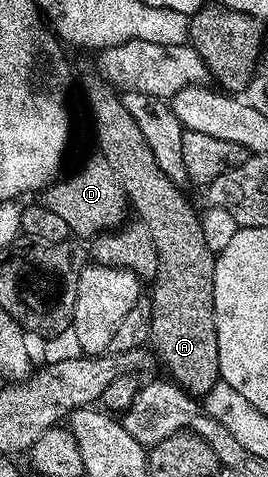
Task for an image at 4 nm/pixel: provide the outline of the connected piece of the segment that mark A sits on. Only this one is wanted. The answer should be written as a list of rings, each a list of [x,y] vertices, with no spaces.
[[[83,61],[79,65],[77,65],[77,73],[81,75],[81,87],[83,89],[83,93],[85,95],[85,99],[87,101],[87,105],[89,107],[89,111],[92,115],[91,119],[93,121],[93,131],[95,133],[95,141],[97,143],[98,154],[105,159],[107,163],[109,163],[109,167],[113,168],[113,173],[117,175],[118,181],[122,185],[122,189],[125,191],[127,195],[128,204],[130,208],[136,211],[136,218],[144,224],[147,231],[149,231],[149,235],[151,235],[151,239],[153,239],[153,244],[155,245],[155,249],[157,251],[157,269],[156,273],[151,279],[151,284],[153,284],[153,289],[151,294],[149,294],[149,300],[151,303],[151,335],[149,338],[150,348],[153,350],[155,348],[154,356],[157,358],[159,356],[159,361],[161,364],[167,368],[166,376],[170,378],[170,380],[174,381],[179,388],[183,389],[185,392],[190,393],[192,397],[196,399],[202,399],[209,390],[213,388],[215,384],[221,380],[219,376],[219,352],[217,351],[217,327],[215,326],[215,300],[213,299],[213,279],[215,278],[215,259],[216,254],[209,251],[208,243],[205,242],[204,232],[201,231],[200,225],[200,216],[198,212],[194,211],[192,205],[189,203],[188,199],[181,193],[180,189],[182,189],[176,182],[171,181],[167,176],[163,174],[159,166],[157,165],[157,161],[153,158],[153,153],[148,147],[147,142],[145,142],[144,135],[141,134],[141,131],[138,130],[137,123],[134,122],[133,117],[129,115],[127,110],[123,105],[122,98],[118,95],[114,86],[108,84],[106,80],[99,74],[98,68],[91,62],[91,64]]]

